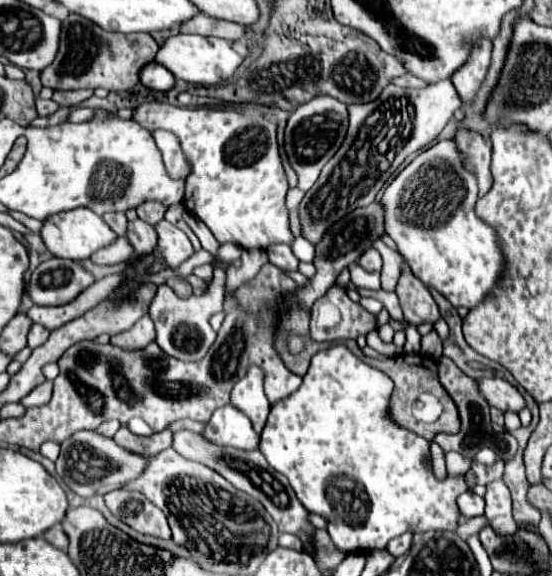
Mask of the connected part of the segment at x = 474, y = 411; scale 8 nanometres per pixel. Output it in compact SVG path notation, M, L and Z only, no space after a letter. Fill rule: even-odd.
M441 358L439 362L439 382L443 384L443 388L449 392L449 396L455 400L457 408L459 408L459 416L461 416L461 432L455 434L455 436L437 436L435 442L445 450L455 450L455 452L461 452L463 456L473 456L477 454L483 446L491 446L493 444L493 426L491 426L491 406L487 404L487 400L483 398L483 394L479 392L479 384L465 376L453 360L449 358Z

